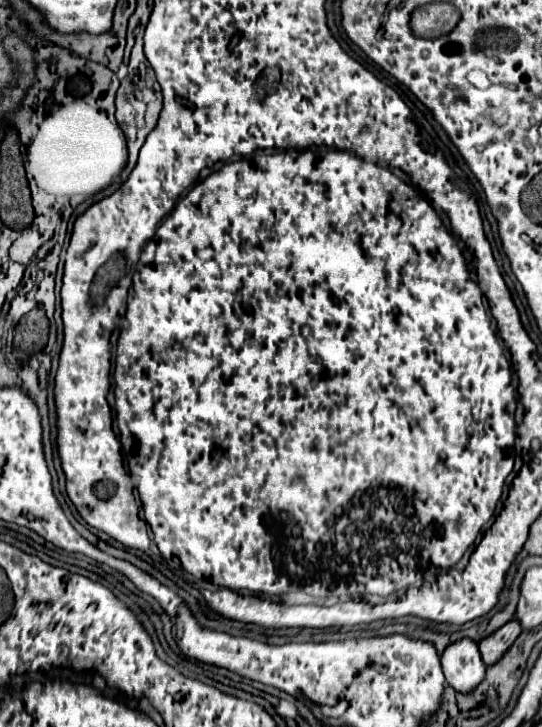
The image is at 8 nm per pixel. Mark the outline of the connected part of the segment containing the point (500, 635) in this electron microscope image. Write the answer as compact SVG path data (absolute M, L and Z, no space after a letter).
M510 620L504 626L500 626L496 632L492 632L490 636L482 638L480 644L478 644L480 654L482 654L482 660L488 666L494 664L508 650L508 646L512 646L514 638L518 638L520 632L522 632L520 622L518 620Z

